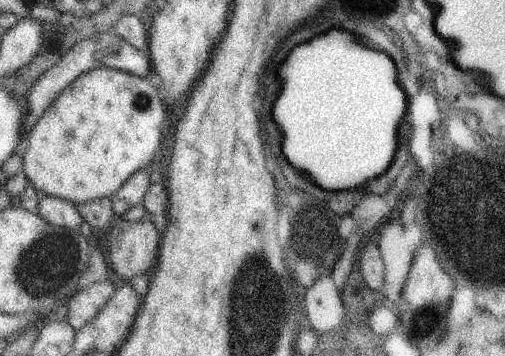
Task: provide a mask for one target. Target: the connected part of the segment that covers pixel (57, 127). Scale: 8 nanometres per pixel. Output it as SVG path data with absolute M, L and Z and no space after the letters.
M105 66L87 70L85 73L79 74L58 93L58 96L50 103L48 108L42 113L42 116L35 122L33 129L28 133L28 146L22 157L23 173L25 173L27 179L34 185L33 187L41 196L47 195L61 198L74 205L94 199L112 198L133 173L137 172L139 168L145 167L159 155L159 143L161 143L161 131L159 129L163 119L165 119L165 109L162 106L157 85L152 78L141 77Z

